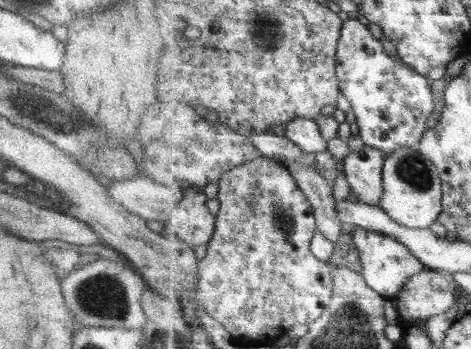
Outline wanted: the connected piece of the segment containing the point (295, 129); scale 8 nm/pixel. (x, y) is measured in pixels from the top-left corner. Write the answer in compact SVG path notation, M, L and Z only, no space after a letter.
M297 117L285 125L285 136L305 152L316 155L327 150L327 140L323 138L317 119Z

